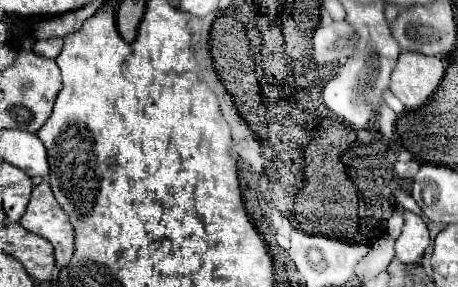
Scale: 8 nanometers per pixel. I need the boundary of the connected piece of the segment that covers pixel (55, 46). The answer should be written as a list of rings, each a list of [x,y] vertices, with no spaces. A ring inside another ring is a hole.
[[[47,38],[47,40],[37,40],[33,46],[33,52],[45,58],[57,58],[57,54],[63,48],[63,40],[61,38]]]

